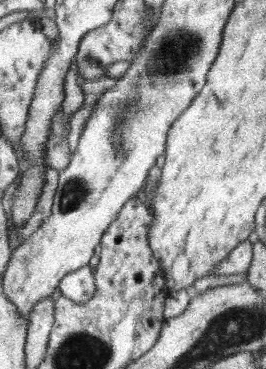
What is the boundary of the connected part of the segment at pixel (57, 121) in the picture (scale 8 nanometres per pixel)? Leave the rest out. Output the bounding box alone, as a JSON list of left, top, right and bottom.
[47,103,73,171]

